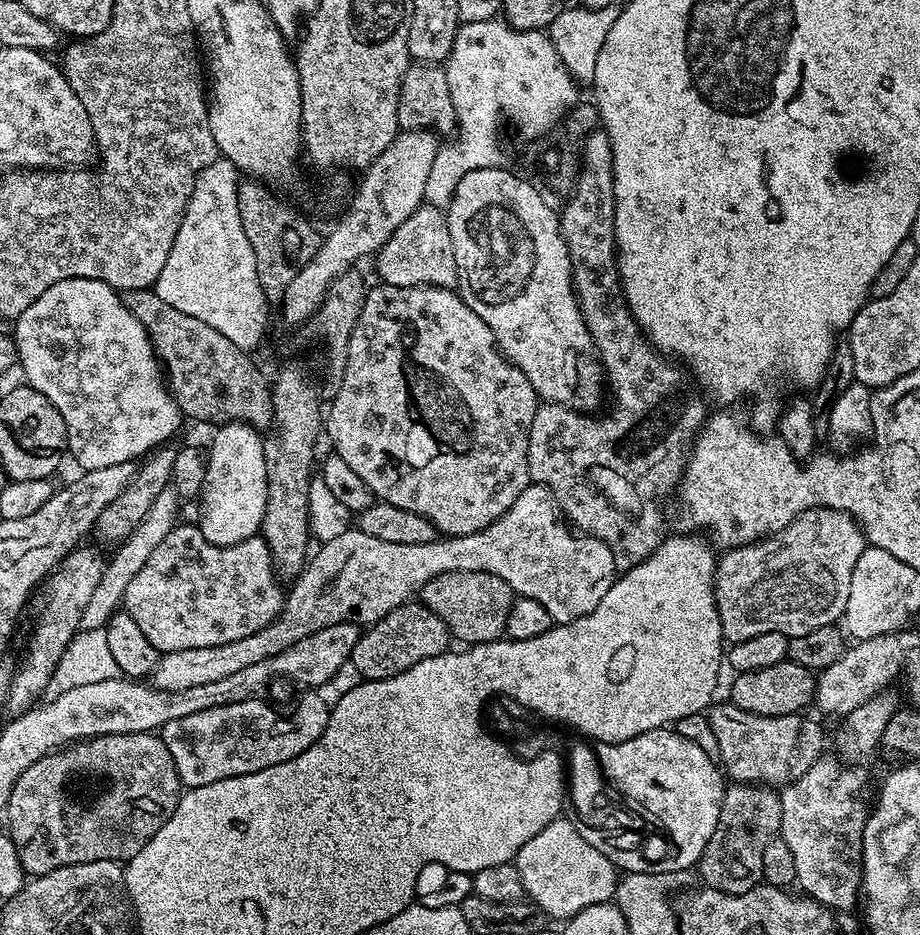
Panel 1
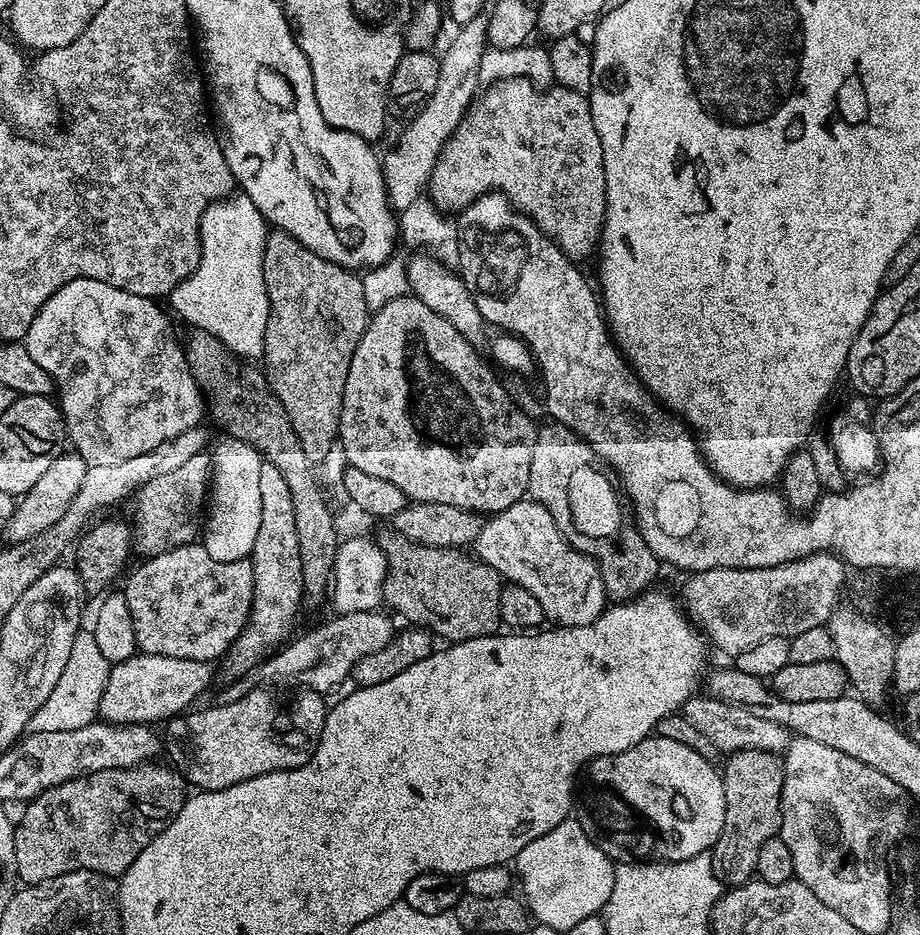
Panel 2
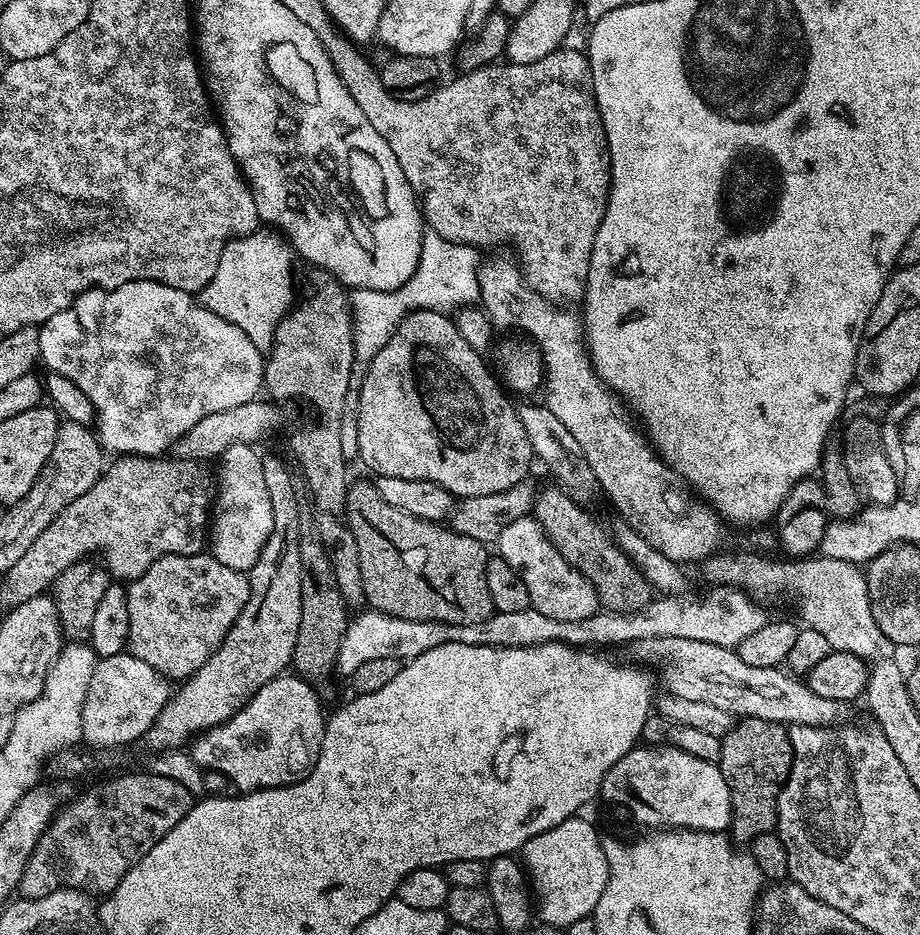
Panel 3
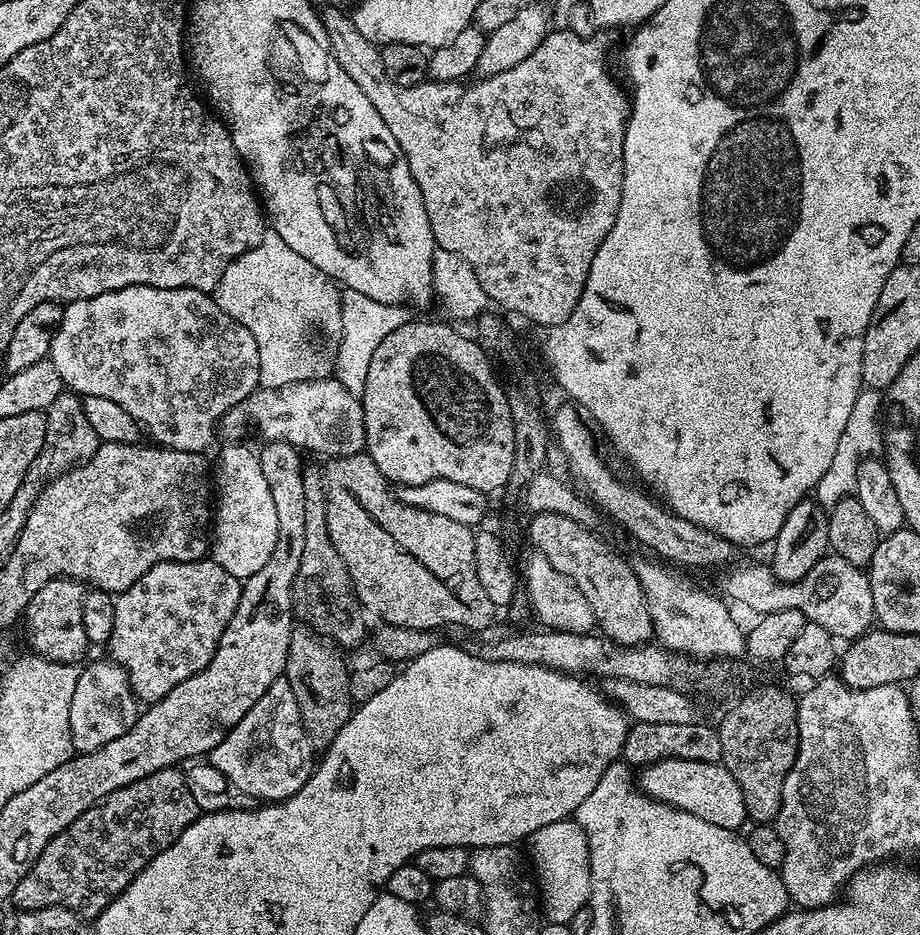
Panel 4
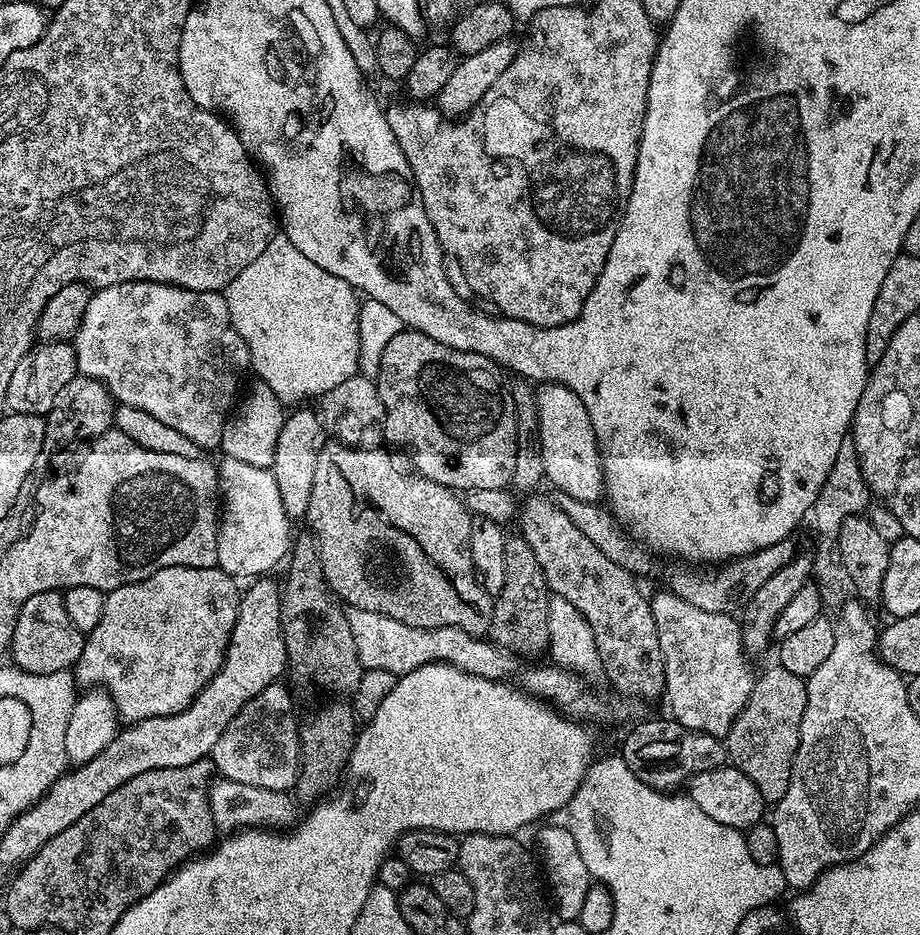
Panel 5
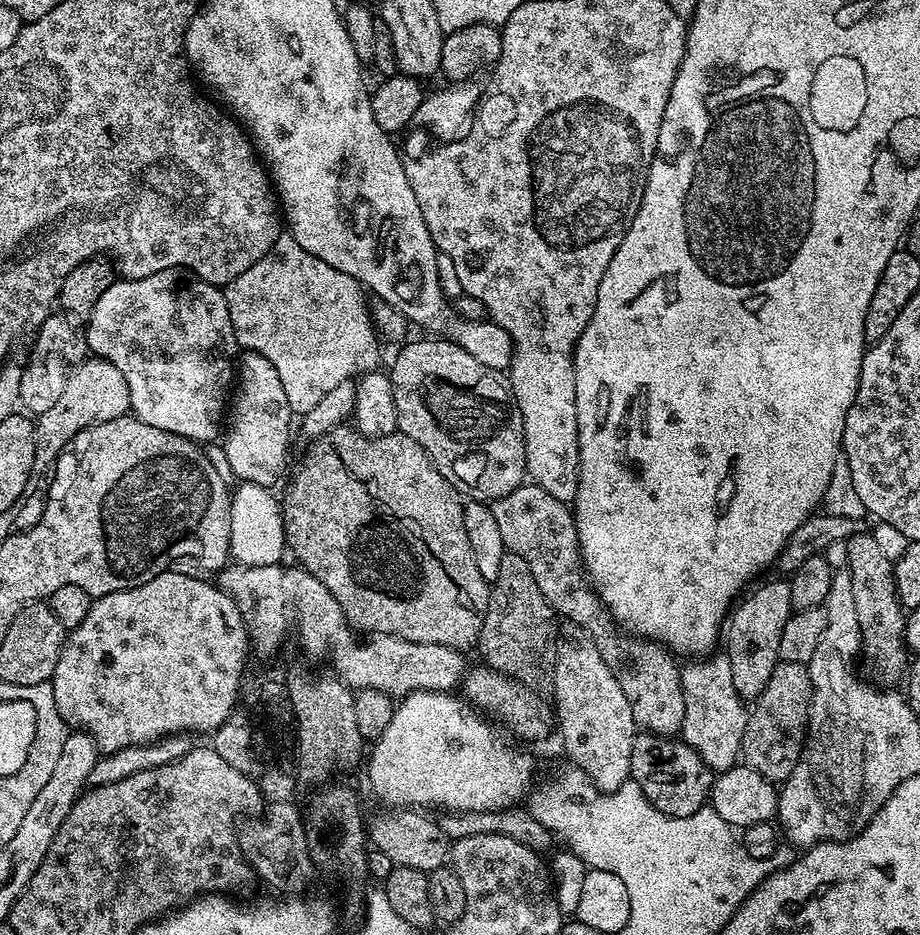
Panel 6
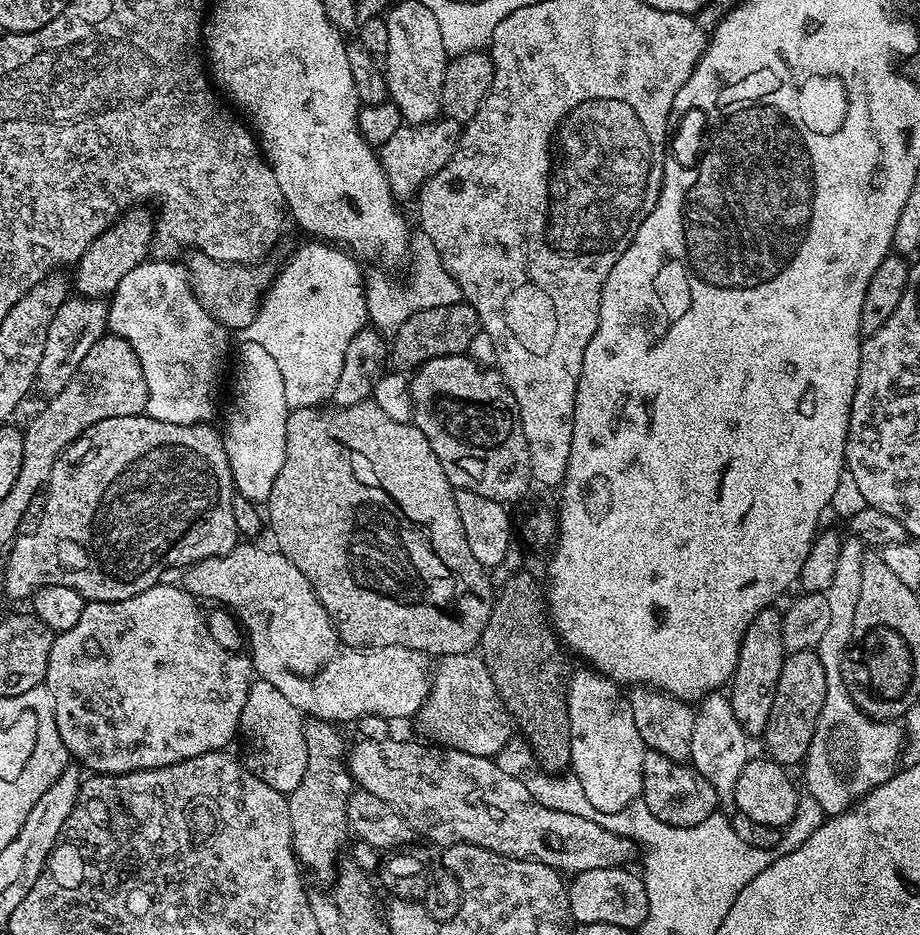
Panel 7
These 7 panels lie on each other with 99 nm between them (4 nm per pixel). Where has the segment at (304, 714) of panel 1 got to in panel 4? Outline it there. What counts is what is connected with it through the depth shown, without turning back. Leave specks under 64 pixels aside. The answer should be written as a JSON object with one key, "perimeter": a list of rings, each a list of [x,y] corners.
{"perimeter":[[[281,678],[254,702],[254,706],[250,706],[250,714],[214,746],[210,763],[222,770],[239,792],[250,794],[253,801],[279,802],[298,794],[298,790],[306,786],[314,767],[312,755],[314,749],[302,726],[298,698],[294,698],[290,682]]]}

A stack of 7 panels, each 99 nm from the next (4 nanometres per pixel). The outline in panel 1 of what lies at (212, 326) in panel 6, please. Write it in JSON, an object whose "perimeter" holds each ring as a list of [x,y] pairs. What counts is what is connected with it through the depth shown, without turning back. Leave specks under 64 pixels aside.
{"perimeter":[[[66,278],[61,284],[56,284],[42,298],[30,302],[26,310],[14,322],[14,339],[19,356],[19,367],[24,367],[24,376],[27,387],[38,390],[51,404],[58,414],[66,422],[66,434],[68,435],[68,452],[76,459],[77,464],[83,471],[101,469],[105,466],[120,465],[122,462],[136,462],[148,455],[149,452],[165,445],[180,426],[182,413],[171,392],[168,391],[163,367],[156,359],[156,352],[152,349],[152,340],[148,337],[148,331],[130,314],[130,310],[124,304],[121,293],[111,288],[106,282],[94,278]]]}

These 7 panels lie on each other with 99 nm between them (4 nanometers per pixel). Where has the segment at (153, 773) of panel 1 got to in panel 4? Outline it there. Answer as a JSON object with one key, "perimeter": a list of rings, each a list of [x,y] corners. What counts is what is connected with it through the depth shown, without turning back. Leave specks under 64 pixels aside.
{"perimeter":[[[175,767],[163,768],[161,772],[155,772],[146,778],[138,778],[138,782],[130,782],[130,786],[126,786],[122,790],[114,790],[111,792],[106,799],[95,804],[90,810],[86,810],[86,814],[82,814],[74,822],[70,822],[70,826],[66,826],[66,830],[62,830],[62,834],[58,834],[51,840],[46,846],[46,850],[42,850],[42,854],[32,863],[32,869],[28,871],[26,878],[22,878],[22,882],[18,882],[18,886],[12,895],[11,903],[13,905],[17,904],[15,907],[22,912],[33,912],[34,910],[42,910],[43,908],[68,908],[81,918],[95,918],[99,916],[102,910],[106,910],[106,906],[110,906],[110,902],[115,896],[122,894],[122,890],[126,890],[126,886],[130,886],[132,879],[134,879],[162,849],[169,848],[170,845],[180,837],[182,832],[196,821],[196,817],[199,815],[201,815],[200,808],[196,804],[194,794],[188,788],[188,781],[184,779],[183,771],[177,770]]]}

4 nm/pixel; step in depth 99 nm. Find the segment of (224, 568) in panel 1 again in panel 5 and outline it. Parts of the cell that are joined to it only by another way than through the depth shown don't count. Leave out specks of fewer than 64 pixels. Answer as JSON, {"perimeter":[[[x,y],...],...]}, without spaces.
{"perimeter":[[[166,566],[150,578],[142,578],[142,582],[134,582],[126,586],[118,586],[113,592],[107,593],[102,606],[102,618],[98,618],[98,626],[94,630],[86,633],[82,654],[78,658],[74,669],[74,679],[77,685],[85,689],[102,688],[107,692],[109,698],[114,702],[117,717],[124,722],[135,722],[146,718],[158,718],[159,716],[169,716],[175,712],[180,712],[185,706],[196,697],[200,691],[218,674],[218,670],[224,661],[224,655],[230,642],[230,634],[234,630],[234,622],[238,614],[241,593],[236,592],[237,581],[233,577],[227,576],[220,567],[195,568],[194,566]]]}

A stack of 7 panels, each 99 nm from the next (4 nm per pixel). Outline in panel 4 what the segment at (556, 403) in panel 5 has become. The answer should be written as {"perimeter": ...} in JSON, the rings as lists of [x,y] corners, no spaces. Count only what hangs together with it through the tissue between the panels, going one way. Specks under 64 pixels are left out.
{"perimeter":[[[576,406],[567,407],[558,409],[553,416],[551,414],[550,432],[554,437],[555,447],[560,448],[569,464],[571,477],[580,482],[579,487],[597,507],[602,510],[604,507],[605,512],[613,516],[642,547],[649,548],[649,550],[644,550],[679,569],[724,568],[731,562],[734,546],[729,540],[705,528],[697,528],[694,522],[686,522],[686,518],[669,512],[651,495],[643,496],[636,489],[623,484],[604,465],[604,460],[600,457],[599,450],[596,449],[596,440],[592,437],[591,430],[584,425],[585,417],[582,415],[581,409]]]}

